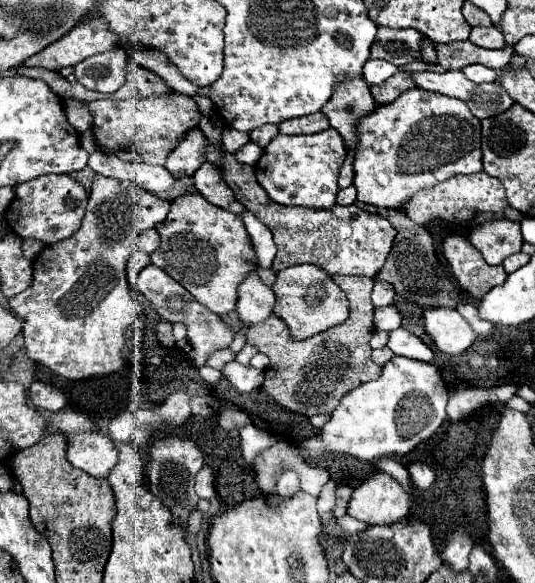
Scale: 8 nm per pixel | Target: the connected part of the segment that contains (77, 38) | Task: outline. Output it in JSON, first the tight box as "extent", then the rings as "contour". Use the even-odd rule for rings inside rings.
{"extent":[26,19,118,71],"contour":[[[88,19],[80,23],[70,33],[66,33],[56,43],[48,45],[44,51],[26,59],[26,67],[46,67],[50,71],[58,71],[62,67],[72,67],[86,57],[92,57],[102,51],[110,51],[118,45],[118,35],[108,31],[102,19]]]}

